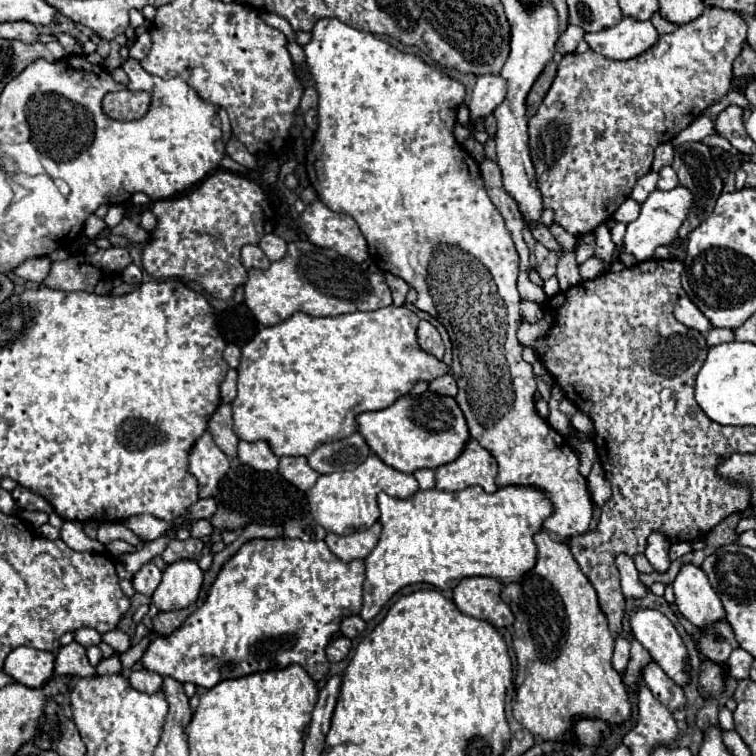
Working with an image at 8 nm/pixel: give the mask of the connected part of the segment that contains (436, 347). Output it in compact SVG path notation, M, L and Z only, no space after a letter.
M420 321L420 325L418 325L418 341L420 341L420 347L422 347L426 353L432 353L432 355L438 357L438 359L444 357L442 337L440 337L438 329L436 329L432 323Z

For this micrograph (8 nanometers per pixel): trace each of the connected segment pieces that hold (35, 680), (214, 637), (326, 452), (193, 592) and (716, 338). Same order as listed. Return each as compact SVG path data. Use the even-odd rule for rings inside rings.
M16 647L6 657L2 671L26 687L40 687L54 675L54 655L32 647Z
M284 537L282 539L252 539L252 541L244 543L240 547L240 551L220 569L216 581L210 587L210 593L208 593L204 605L196 613L192 613L170 635L152 633L150 645L142 655L142 665L144 665L144 669L154 671L154 673L158 673L162 677L174 677L180 683L194 683L198 687L210 689L216 683L220 683L222 679L236 679L236 677L244 677L244 675L250 675L250 673L256 673L256 671L268 671L270 669L270 655L272 655L272 669L284 669L284 667L288 667L292 663L298 663L310 673L310 677L314 681L320 681L322 677L328 675L328 659L326 659L324 649L330 643L330 637L340 631L340 621L344 617L360 613L360 607L362 607L362 583L364 583L364 561L354 559L350 563L344 563L344 561L336 559L336 555L332 555L332 551L328 549L328 545L324 541L306 543L306 541L300 541L300 539L284 539Z
M354 433L342 441L320 445L310 457L310 467L318 473L334 473L348 471L358 467L370 455L370 447L366 445L360 433Z
M176 561L170 563L164 571L164 577L158 589L152 595L152 603L160 611L174 611L184 609L196 603L200 587L202 587L204 571L198 567L196 561Z
M712 329L708 335L706 335L706 341L708 345L720 345L720 343L728 343L734 339L734 331L732 329Z

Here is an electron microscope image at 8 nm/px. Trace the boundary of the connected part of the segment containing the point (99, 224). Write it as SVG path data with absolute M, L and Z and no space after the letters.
M90 215L88 219L86 219L86 225L84 225L84 233L86 233L86 237L90 237L90 239L94 239L98 233L102 233L106 229L106 225L104 225L104 221L98 217L98 215Z

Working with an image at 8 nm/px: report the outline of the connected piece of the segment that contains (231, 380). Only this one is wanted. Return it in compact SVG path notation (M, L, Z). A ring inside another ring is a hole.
M228 369L228 375L226 375L226 379L224 379L222 387L220 387L220 399L224 403L232 403L234 401L234 395L236 395L236 377L238 377L236 369Z

